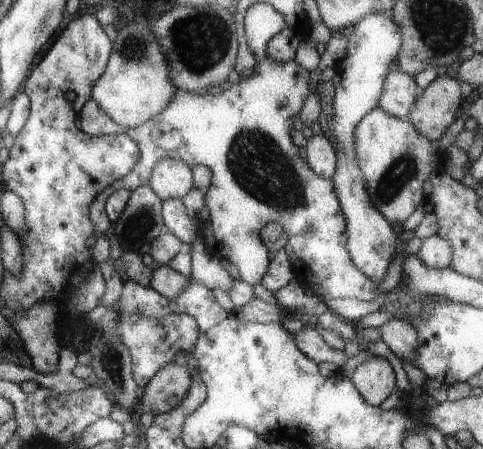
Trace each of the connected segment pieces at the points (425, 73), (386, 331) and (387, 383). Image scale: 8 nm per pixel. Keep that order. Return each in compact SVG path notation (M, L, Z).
M427 68L413 78L397 70L389 72L383 80L377 108L393 118L403 119L411 111L418 94L423 92L436 76L436 68Z
M392 318L377 329L380 340L396 357L411 362L415 348L419 346L411 324L407 324L405 320Z
M369 356L349 376L355 391L369 406L379 406L397 389L391 364L385 358Z

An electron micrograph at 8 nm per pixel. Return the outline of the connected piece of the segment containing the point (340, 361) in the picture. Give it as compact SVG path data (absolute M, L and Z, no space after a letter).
M299 330L293 333L293 339L297 349L317 365L321 362L328 362L340 368L347 361L342 346L341 348L331 347L313 330Z

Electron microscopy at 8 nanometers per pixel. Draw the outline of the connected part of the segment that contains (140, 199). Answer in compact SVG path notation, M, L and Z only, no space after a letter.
M144 184L131 191L119 218L111 224L114 236L123 252L148 254L151 243L163 230L160 200Z

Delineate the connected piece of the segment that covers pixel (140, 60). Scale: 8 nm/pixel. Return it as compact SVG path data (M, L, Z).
M139 20L117 30L108 62L101 77L92 85L89 100L111 122L127 128L155 118L171 102L177 90L167 76L167 60L151 34L151 24Z

